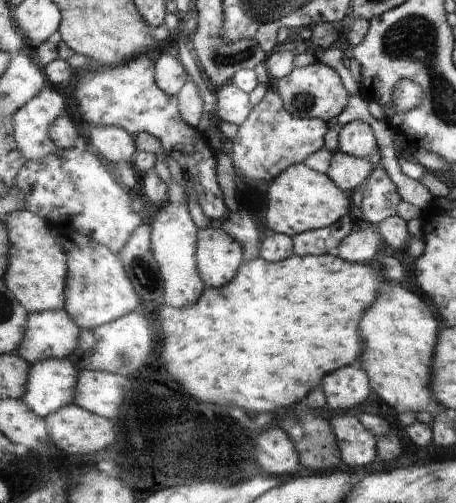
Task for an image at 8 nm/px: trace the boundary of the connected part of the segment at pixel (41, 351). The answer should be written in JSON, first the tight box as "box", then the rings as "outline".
{"box":[18,308,82,364],"outline":[[[66,308],[34,312],[30,314],[25,341],[22,342],[18,353],[31,364],[45,362],[52,358],[71,358],[81,345],[82,332],[77,320]]]}

